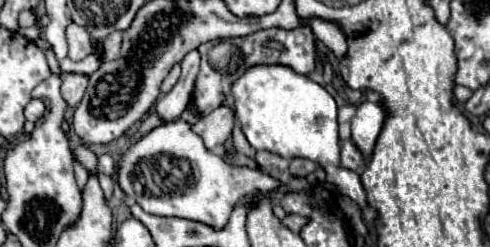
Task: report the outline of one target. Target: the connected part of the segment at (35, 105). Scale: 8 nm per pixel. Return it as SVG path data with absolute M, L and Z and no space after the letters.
M32 99L32 101L26 105L24 115L26 115L26 119L28 119L28 121L32 121L32 123L40 121L40 119L42 119L42 115L44 115L44 103L42 103L40 99Z

